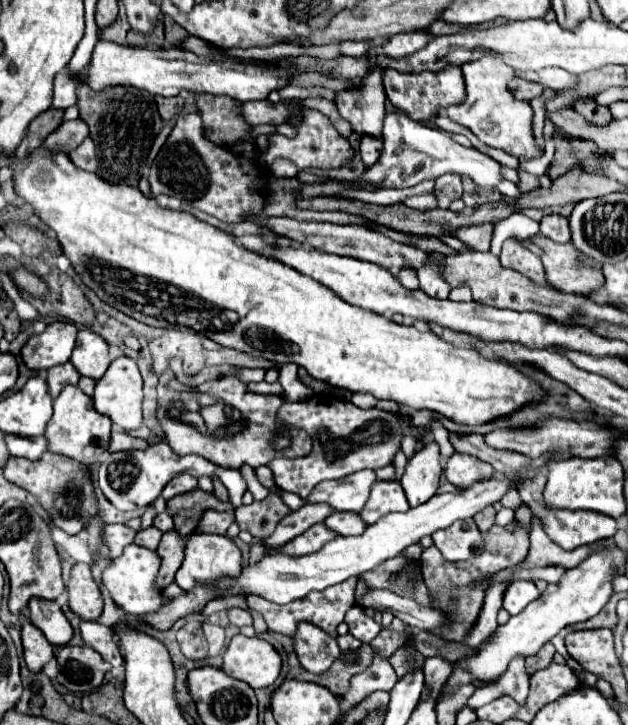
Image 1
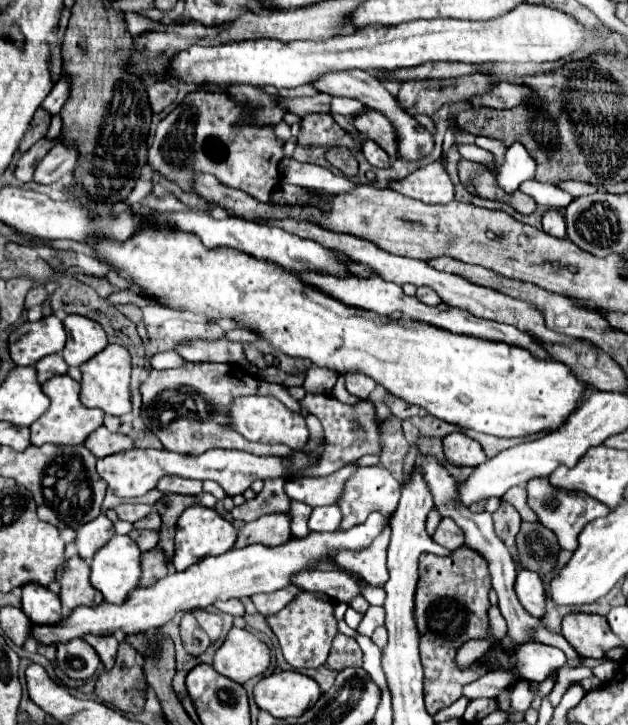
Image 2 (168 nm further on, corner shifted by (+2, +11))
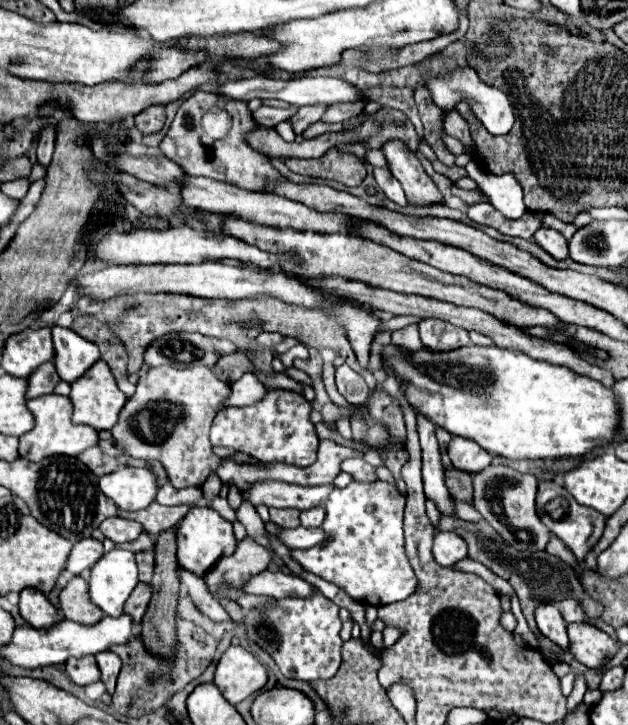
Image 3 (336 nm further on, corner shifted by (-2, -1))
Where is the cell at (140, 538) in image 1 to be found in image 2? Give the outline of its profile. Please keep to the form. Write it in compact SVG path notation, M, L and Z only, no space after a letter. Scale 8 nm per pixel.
M132 530L130 538L140 546L142 552L148 552L158 546L158 532L152 530Z

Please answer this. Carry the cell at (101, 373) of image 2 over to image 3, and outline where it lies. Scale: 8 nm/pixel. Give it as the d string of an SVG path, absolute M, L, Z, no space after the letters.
M98 360L84 376L80 376L76 382L72 382L70 400L74 404L74 416L72 420L76 424L88 424L96 430L112 430L118 422L118 414L126 404L126 396L120 392L116 378L110 370L110 366L104 360Z

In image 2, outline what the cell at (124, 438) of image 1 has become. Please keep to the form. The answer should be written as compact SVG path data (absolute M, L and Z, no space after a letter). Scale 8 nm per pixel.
M100 426L96 432L92 432L92 436L88 436L84 446L96 458L104 458L104 456L112 456L116 452L124 452L124 450L132 448L132 440L128 436L124 436L124 434L120 434L120 432L112 434L104 426Z

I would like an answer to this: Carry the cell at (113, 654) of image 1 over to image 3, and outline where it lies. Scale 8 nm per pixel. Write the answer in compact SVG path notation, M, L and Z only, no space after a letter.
M110 650L96 654L96 662L98 662L98 668L102 672L102 682L106 684L108 694L112 694L114 692L114 686L116 686L116 678L118 678L118 672L120 672L122 662L120 662L118 654L114 654Z

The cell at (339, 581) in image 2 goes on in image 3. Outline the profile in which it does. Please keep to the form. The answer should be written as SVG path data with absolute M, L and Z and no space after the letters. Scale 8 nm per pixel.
M264 570L256 576L252 576L246 584L244 590L250 594L264 594L272 598L308 598L312 596L314 588L310 582L306 582L300 576L294 574L284 574L284 572L270 572Z

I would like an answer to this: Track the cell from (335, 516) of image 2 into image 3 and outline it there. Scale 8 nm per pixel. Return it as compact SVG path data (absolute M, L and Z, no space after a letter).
M294 528L294 530L280 530L278 538L288 546L288 548L312 548L312 546L320 546L328 540L326 532L322 528Z

